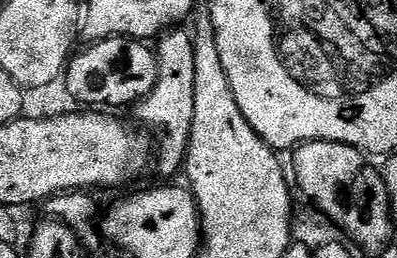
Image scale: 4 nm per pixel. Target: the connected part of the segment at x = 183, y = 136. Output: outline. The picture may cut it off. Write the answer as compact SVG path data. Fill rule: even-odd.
M175 28L159 37L156 42L156 53L158 56L158 79L156 88L148 97L142 99L133 107L132 113L139 118L147 131L156 135L156 170L163 174L163 179L170 180L174 173L183 169L186 160L186 149L190 143L190 133L192 132L192 112L196 108L196 60L194 59L194 40L189 33L185 34L185 29Z

